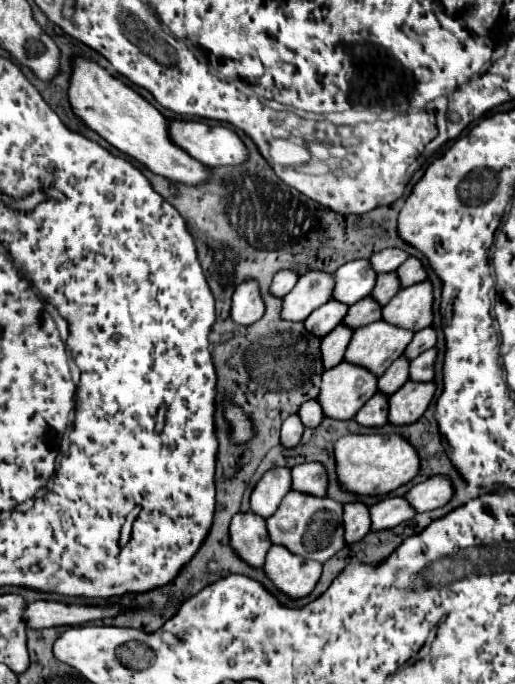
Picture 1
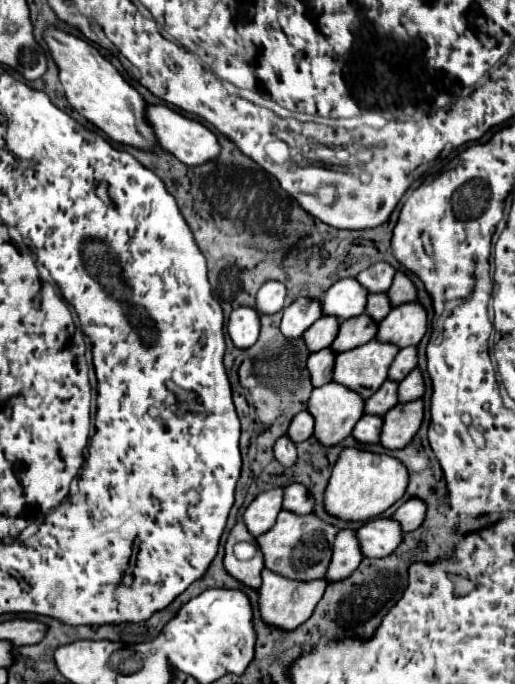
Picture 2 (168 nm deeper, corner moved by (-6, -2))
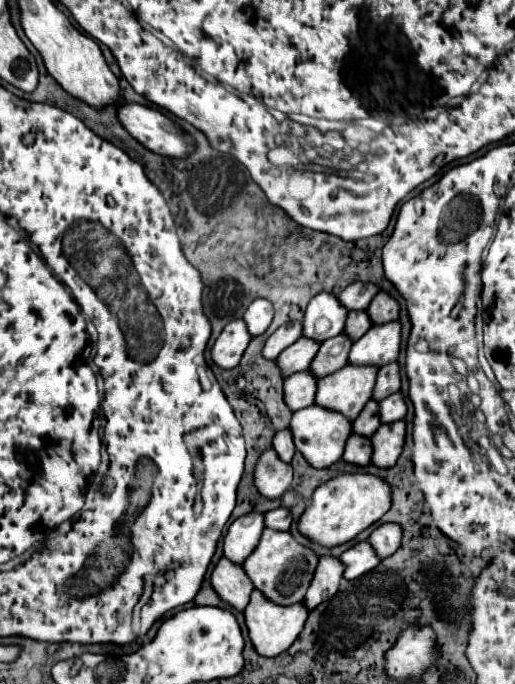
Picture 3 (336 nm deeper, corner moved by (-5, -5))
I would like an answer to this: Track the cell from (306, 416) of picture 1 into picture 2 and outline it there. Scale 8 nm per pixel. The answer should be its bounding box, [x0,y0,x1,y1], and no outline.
[287,410,315,444]

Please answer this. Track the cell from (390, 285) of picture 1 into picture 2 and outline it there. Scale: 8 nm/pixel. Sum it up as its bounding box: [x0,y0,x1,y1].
[367,294,391,322]

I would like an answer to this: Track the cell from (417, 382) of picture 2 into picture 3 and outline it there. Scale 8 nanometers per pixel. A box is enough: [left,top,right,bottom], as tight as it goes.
[380,393,406,423]

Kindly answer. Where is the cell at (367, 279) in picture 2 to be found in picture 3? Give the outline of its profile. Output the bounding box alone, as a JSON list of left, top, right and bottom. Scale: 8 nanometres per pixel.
[338,283,378,311]

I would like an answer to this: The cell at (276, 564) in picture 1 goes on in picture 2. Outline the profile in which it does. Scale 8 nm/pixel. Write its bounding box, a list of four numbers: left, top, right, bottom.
[259,570,327,630]

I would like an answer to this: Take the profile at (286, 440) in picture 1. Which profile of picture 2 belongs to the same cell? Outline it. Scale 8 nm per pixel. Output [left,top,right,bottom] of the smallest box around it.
[275,436,297,466]

